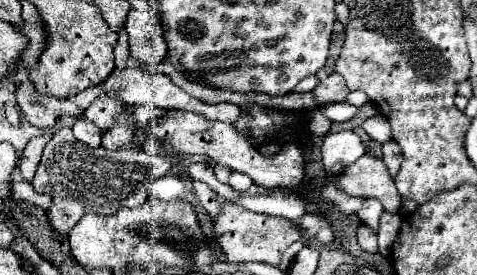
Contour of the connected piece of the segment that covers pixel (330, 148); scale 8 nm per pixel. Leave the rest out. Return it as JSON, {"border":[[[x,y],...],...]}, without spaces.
{"border":[[[354,131],[328,133],[324,137],[324,145],[322,145],[324,171],[328,175],[338,173],[340,167],[352,165],[358,159],[356,153],[366,153],[366,149]]]}

